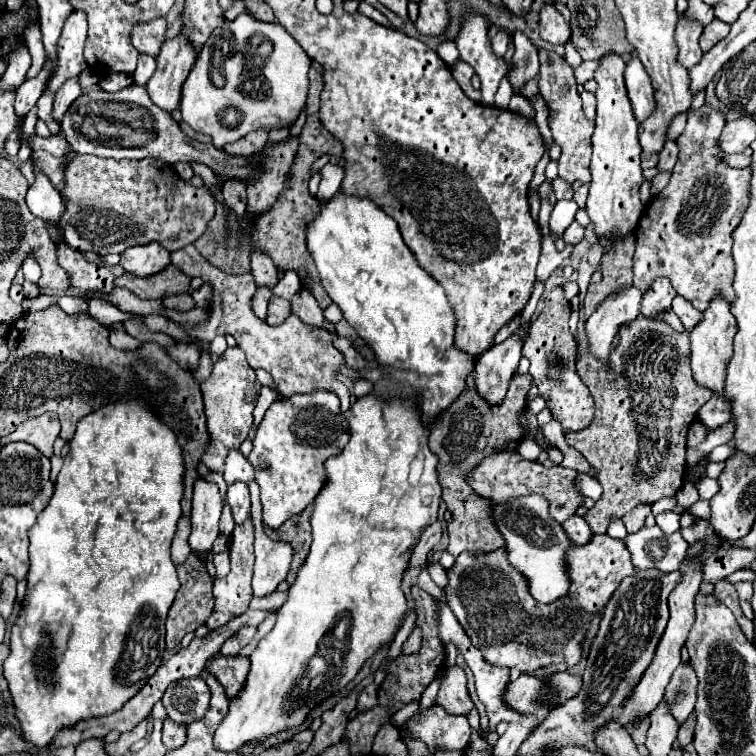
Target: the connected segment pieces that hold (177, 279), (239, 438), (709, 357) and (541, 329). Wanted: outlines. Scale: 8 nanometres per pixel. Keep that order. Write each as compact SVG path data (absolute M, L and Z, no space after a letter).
M168 265L164 271L152 277L136 277L132 273L124 273L116 277L114 287L124 287L140 299L164 299L168 295L186 293L190 289L190 277Z
M226 349L220 359L214 363L214 369L210 377L202 383L202 395L204 395L204 411L208 419L208 431L212 437L212 443L208 451L202 455L202 463L216 471L224 471L224 461L230 453L230 449L240 447L240 443L248 437L250 429L254 427L254 417L252 411L256 407L256 401L260 397L262 385L256 379L256 373L252 367L246 363L246 355L242 353L230 353Z
M716 295L712 299L710 307L704 311L704 319L692 329L690 341L692 341L692 373L694 379L712 389L712 393L722 393L724 391L724 377L726 377L726 363L732 355L732 339L736 335L736 319L730 313L730 303L722 297Z
M562 285L554 287L546 301L538 319L532 323L530 335L524 343L524 357L530 359L530 375L538 387L538 393L548 401L548 409L554 419L562 421L564 429L584 429L594 417L594 399L580 379L576 371L576 339L568 329L570 319L570 303L564 297Z

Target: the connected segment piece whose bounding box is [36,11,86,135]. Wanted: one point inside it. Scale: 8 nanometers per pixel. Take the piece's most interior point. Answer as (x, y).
(71, 47)

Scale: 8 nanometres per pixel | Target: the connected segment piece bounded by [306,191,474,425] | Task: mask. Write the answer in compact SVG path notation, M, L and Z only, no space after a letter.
M338 191L332 199L320 203L320 211L318 215L306 223L306 245L308 245L308 253L312 255L314 263L316 263L316 269L320 273L320 281L322 281L322 287L326 289L326 293L330 295L330 299L342 309L344 313L344 319L356 329L356 333L374 349L376 353L376 359L378 363L386 369L386 373L392 377L392 385L388 387L388 393L392 397L402 397L402 395L408 395L410 391L418 391L420 395L420 411L422 411L422 421L424 425L428 425L430 419L438 417L440 411L444 411L464 389L464 379L466 375L472 371L474 367L474 359L472 355L460 351L454 347L454 325L456 325L456 319L454 319L454 313L452 313L452 307L444 295L444 289L416 263L414 255L410 253L410 249L406 247L406 243L402 241L402 235L400 235L400 229L398 229L398 223L380 207L376 207L376 203L372 203L372 199L368 197L356 197L356 195L344 195L344 191Z

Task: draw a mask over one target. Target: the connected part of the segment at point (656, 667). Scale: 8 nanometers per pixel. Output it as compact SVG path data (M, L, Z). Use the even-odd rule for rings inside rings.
M703 539L703 544L694 544L694 546L690 546L688 555L682 562L680 571L682 571L684 579L682 579L682 583L680 583L680 585L670 593L670 597L668 597L670 621L668 621L668 627L666 627L666 631L664 631L664 635L662 635L662 639L660 639L660 643L658 643L656 657L654 657L654 661L650 663L650 667L646 669L646 673L642 675L640 683L634 687L628 705L622 709L622 715L618 717L618 721L620 721L626 729L630 729L640 717L646 717L646 715L662 701L664 689L666 689L666 685L670 683L670 677L672 677L674 669L682 663L682 659L680 659L680 649L684 647L684 639L688 637L688 631L690 631L690 627L692 627L692 619L696 617L696 613L692 611L692 599L696 599L698 587L700 587L700 583L702 583L702 571L696 569L696 567L700 567L700 565L696 563L696 557L698 553L702 551L704 545L705 541Z

